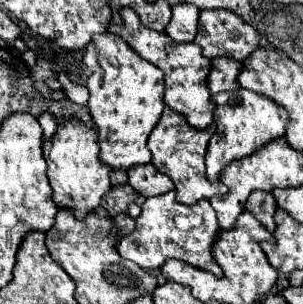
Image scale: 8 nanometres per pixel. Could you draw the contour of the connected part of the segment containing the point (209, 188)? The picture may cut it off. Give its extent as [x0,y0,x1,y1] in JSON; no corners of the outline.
[149,107,229,205]

